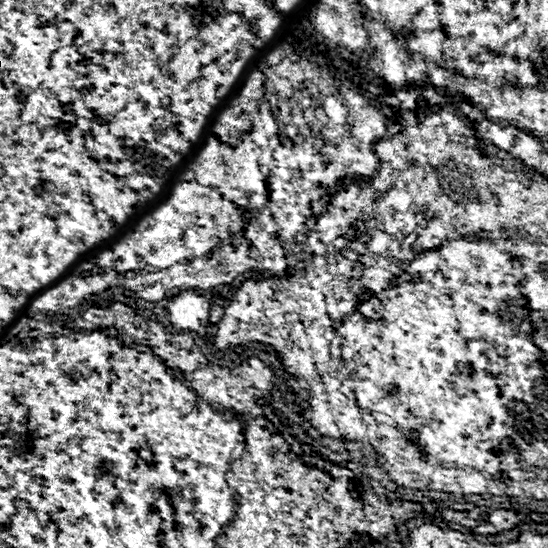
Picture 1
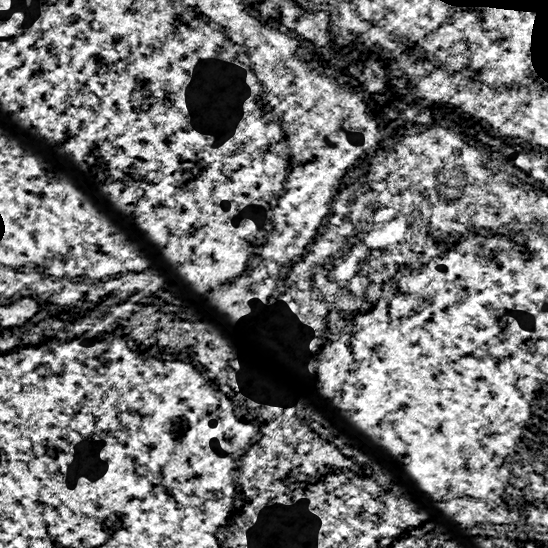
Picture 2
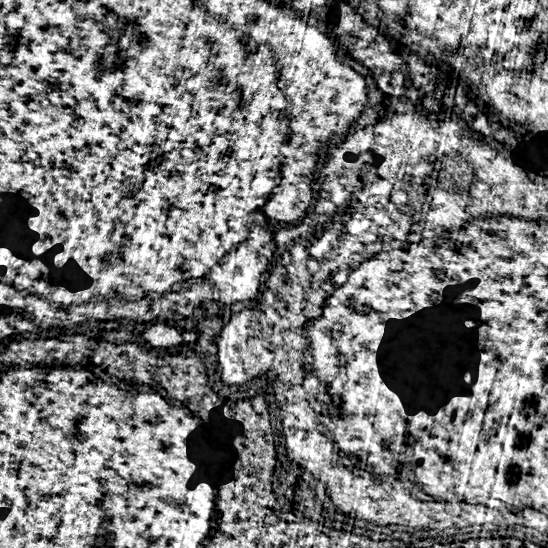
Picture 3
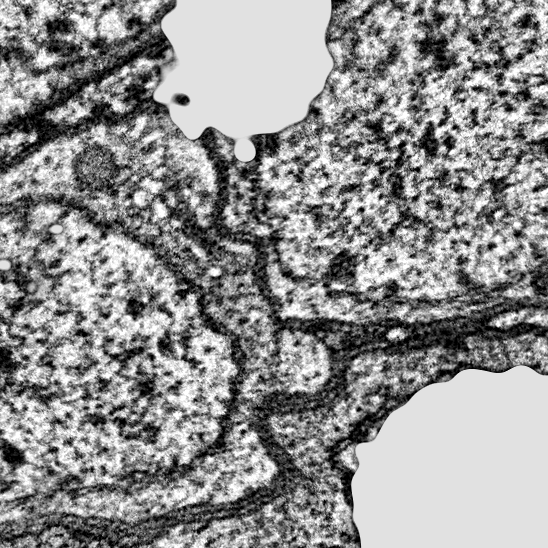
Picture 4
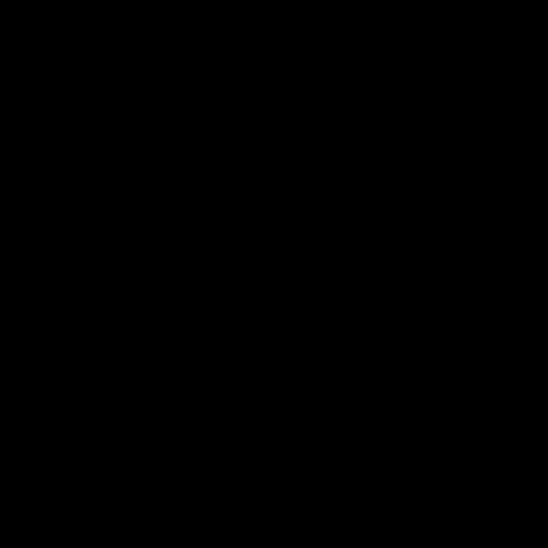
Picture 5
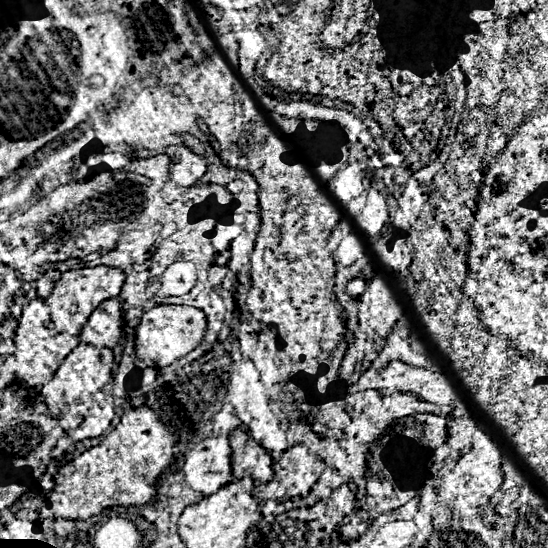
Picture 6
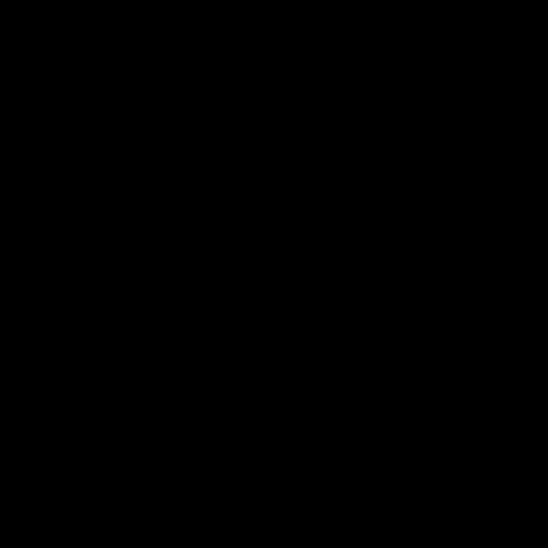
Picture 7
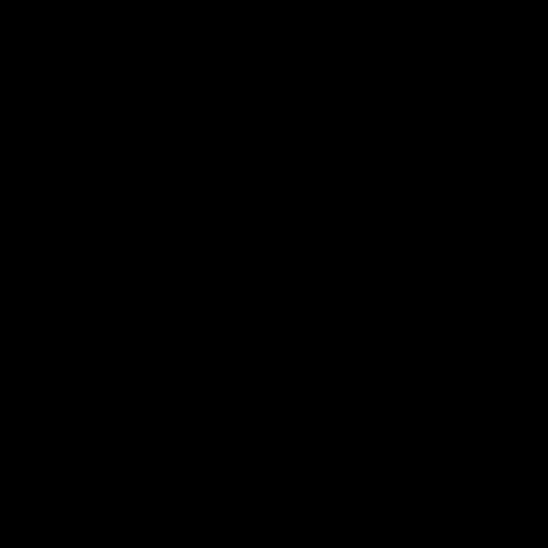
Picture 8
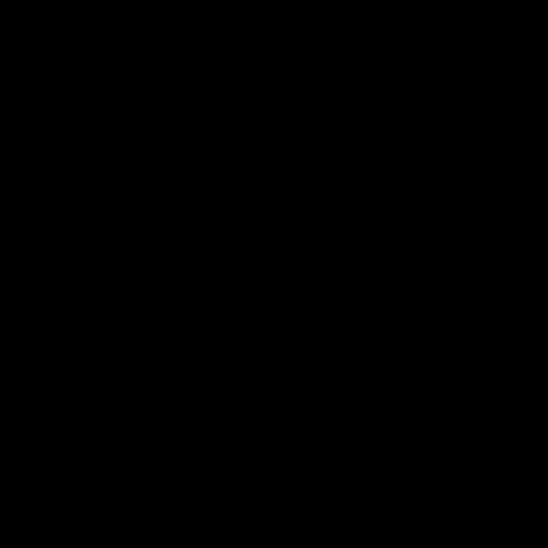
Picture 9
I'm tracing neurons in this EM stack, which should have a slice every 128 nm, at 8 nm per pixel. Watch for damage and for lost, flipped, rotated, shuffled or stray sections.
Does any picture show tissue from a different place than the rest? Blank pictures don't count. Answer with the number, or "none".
6

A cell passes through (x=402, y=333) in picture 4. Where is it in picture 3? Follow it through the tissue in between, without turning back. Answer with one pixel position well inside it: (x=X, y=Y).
(x=160, y=335)

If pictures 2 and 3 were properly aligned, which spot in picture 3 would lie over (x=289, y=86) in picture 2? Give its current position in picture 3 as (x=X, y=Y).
(x=299, y=70)

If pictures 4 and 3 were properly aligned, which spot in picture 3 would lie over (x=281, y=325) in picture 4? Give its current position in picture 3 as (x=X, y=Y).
(x=250, y=313)

